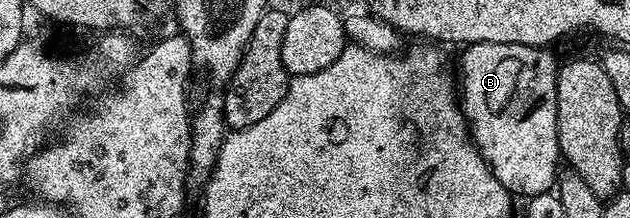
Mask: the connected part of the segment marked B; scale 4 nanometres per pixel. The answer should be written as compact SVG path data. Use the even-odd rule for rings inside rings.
M474 42L463 47L464 55L460 58L460 78L458 74L458 90L462 95L462 109L464 117L467 119L468 132L472 135L472 140L476 144L477 150L486 160L486 164L492 169L492 175L506 187L508 193L513 196L521 194L524 200L547 194L557 185L558 173L556 165L561 165L560 145L556 135L556 72L558 61L548 48L539 46L527 46L526 44L494 44L493 42Z

